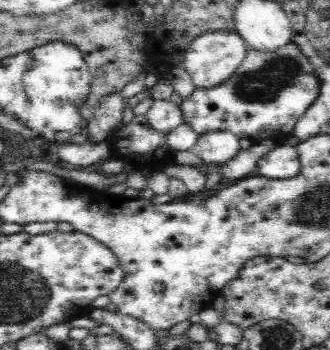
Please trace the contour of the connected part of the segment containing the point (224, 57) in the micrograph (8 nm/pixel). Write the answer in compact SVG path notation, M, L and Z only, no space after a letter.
M234 29L204 32L188 44L183 56L183 68L188 71L198 88L210 89L228 80L231 74L236 72L236 68L242 64L248 50L244 39Z

